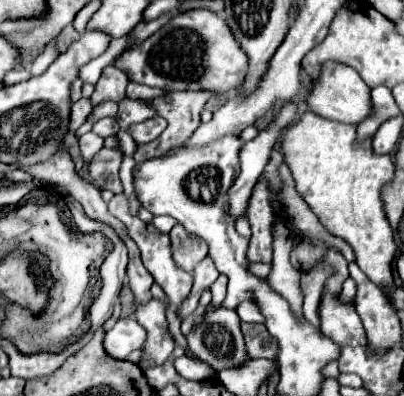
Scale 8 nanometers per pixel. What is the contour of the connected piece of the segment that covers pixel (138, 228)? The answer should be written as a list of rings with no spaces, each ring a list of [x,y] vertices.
[[[124,194],[114,196],[114,198],[110,200],[110,204],[108,204],[108,210],[110,210],[110,214],[114,214],[118,220],[122,220],[122,222],[126,224],[130,238],[132,238],[132,240],[138,244],[138,248],[140,248],[142,262],[144,262],[146,270],[154,276],[154,282],[164,288],[170,304],[172,304],[172,306],[178,306],[178,304],[190,294],[190,290],[192,290],[192,274],[186,272],[186,270],[182,270],[182,268],[174,262],[174,258],[172,258],[172,246],[170,246],[170,236],[158,232],[152,224],[146,224],[146,222],[142,222],[140,218],[130,216],[130,214],[128,214],[128,202],[126,202],[126,196],[124,196]]]

